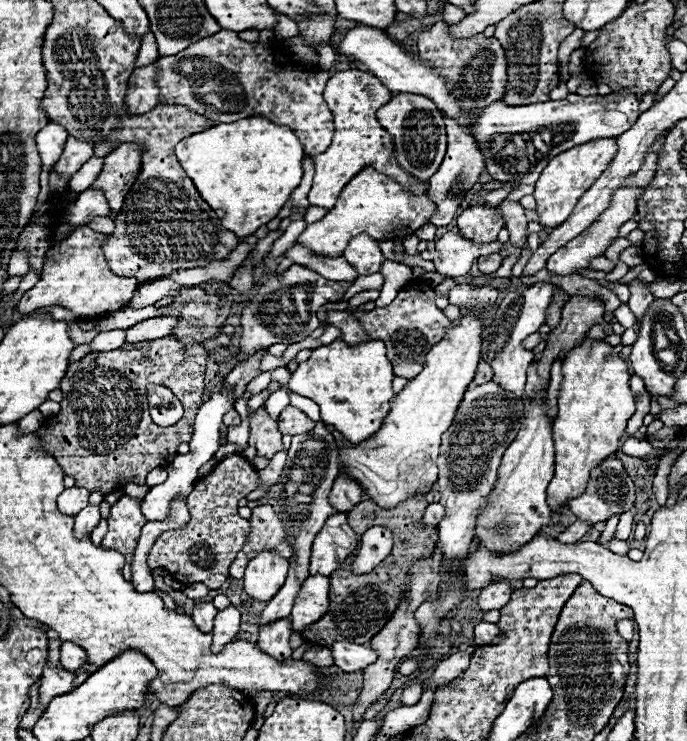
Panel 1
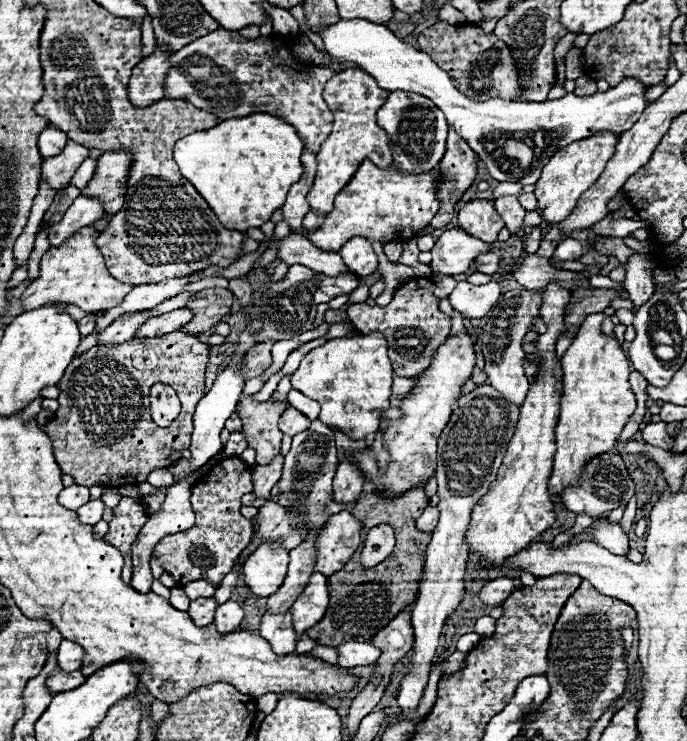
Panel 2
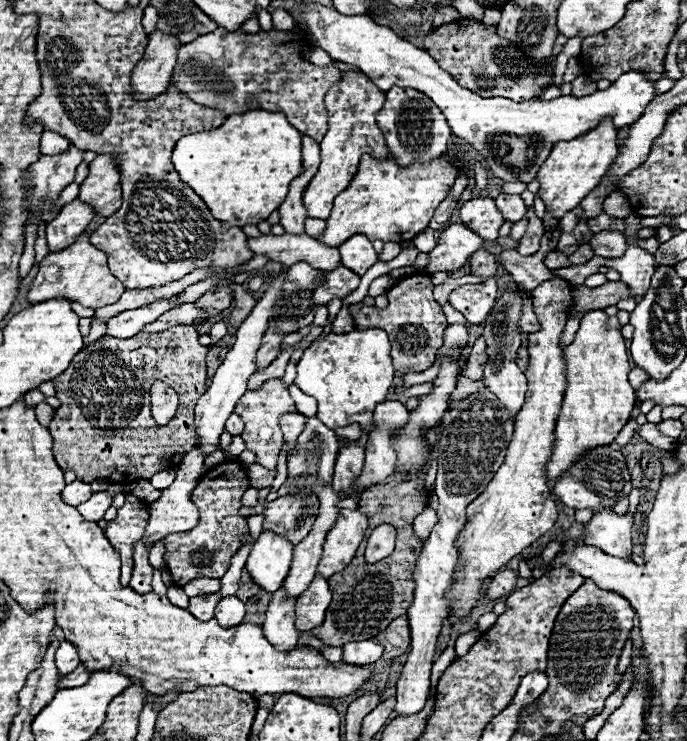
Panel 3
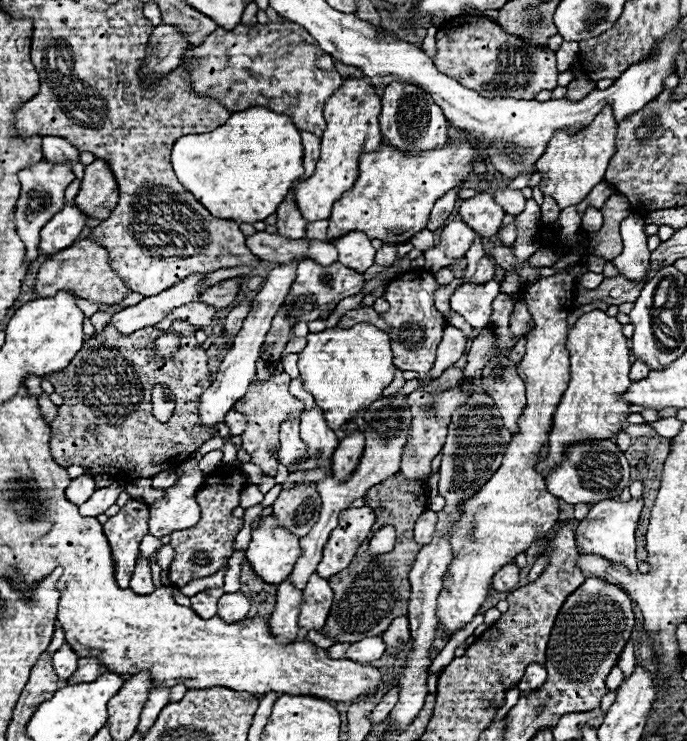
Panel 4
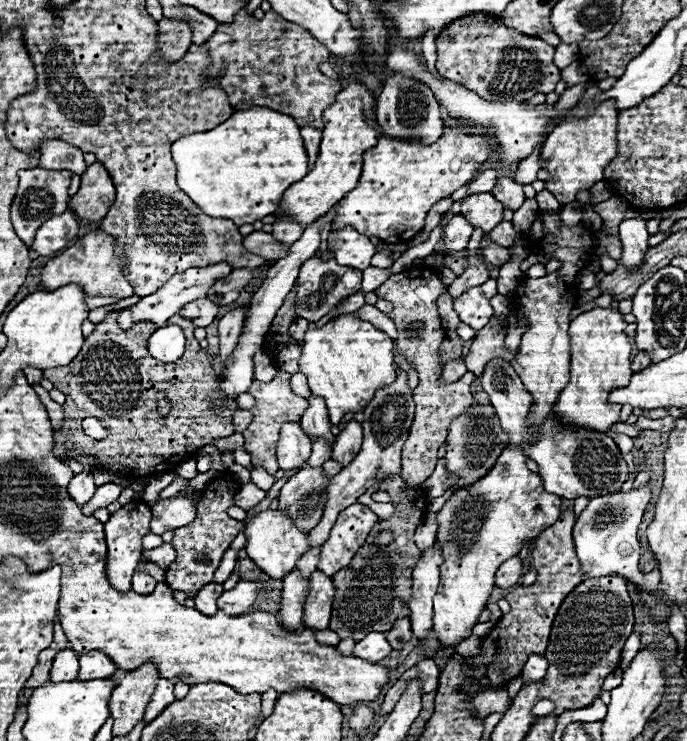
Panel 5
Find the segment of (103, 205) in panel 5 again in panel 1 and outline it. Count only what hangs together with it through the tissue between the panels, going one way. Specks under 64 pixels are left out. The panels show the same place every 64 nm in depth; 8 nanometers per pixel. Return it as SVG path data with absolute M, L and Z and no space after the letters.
M128 142L120 144L112 154L104 158L104 170L92 184L92 188L100 188L114 212L120 212L126 194L138 178L142 166L142 144Z

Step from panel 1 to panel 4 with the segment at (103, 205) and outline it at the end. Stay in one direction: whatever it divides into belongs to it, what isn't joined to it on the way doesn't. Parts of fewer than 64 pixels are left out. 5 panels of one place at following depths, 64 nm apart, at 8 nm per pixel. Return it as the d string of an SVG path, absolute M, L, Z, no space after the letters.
M66 204L40 232L40 250L44 254L56 254L74 244L86 226L88 216L76 206Z

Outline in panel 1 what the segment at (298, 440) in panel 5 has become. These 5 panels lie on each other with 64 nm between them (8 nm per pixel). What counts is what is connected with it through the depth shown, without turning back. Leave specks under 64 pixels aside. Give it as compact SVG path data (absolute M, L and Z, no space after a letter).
M286 406L284 412L278 418L278 430L282 434L302 434L302 432L310 432L314 428L314 422L310 418L306 418L306 414L294 406Z

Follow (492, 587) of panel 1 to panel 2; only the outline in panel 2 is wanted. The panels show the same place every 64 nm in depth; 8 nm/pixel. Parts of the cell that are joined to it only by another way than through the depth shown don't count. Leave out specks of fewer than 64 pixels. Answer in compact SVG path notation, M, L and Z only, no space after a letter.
M496 578L496 580L490 580L486 582L486 586L480 590L478 598L488 604L488 606L500 606L504 604L504 600L514 592L514 580L512 578Z

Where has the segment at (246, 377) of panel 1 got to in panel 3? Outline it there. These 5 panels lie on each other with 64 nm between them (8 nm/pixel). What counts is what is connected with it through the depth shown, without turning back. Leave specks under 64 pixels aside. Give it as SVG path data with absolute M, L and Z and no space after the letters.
M274 324L268 328L268 332L264 334L262 338L262 344L258 348L258 354L256 354L256 370L264 370L266 366L270 366L278 354L278 348L280 348L280 342L282 342L282 334L276 334L274 332Z

